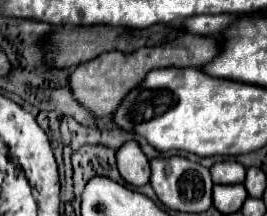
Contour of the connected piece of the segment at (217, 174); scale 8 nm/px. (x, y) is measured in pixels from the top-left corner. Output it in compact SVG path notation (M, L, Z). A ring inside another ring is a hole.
M232 160L214 164L210 168L210 172L212 172L214 184L242 184L246 178L246 168L238 162L232 162Z

